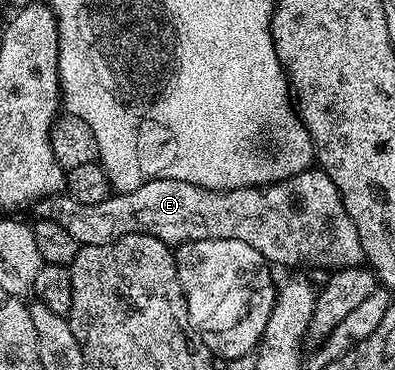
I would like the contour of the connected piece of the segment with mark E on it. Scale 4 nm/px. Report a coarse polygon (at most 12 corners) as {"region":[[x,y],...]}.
{"region":[[320,168],[209,190],[153,178],[100,204],[59,192],[35,219],[83,246],[147,234],[241,240],[275,267],[361,266]]}

